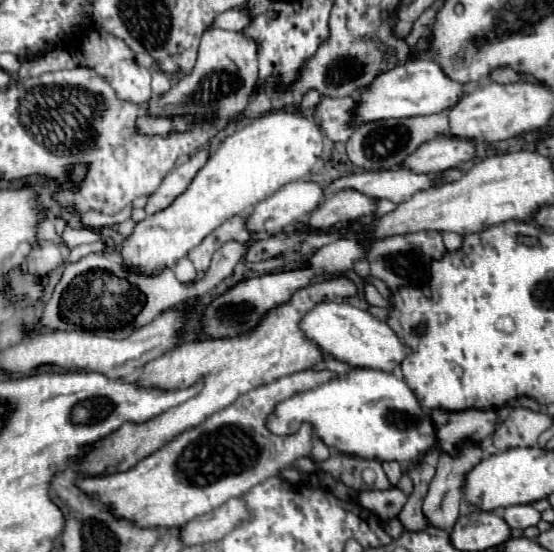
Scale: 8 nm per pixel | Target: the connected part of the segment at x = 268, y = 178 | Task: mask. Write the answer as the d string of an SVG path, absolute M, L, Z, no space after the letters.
M267 113L263 117L253 119L251 123L247 123L245 127L239 127L233 135L229 135L219 145L219 149L215 149L209 155L207 163L197 171L189 187L167 209L147 215L143 221L135 225L133 233L125 237L119 249L123 263L127 265L129 271L147 275L147 277L161 273L161 269L171 269L173 265L177 265L179 259L187 257L189 251L197 247L219 225L223 225L235 215L249 213L253 205L257 205L259 201L275 193L279 187L291 181L305 179L309 171L317 165L321 151L323 151L323 133L319 129L319 123L313 117L301 117L295 113Z

